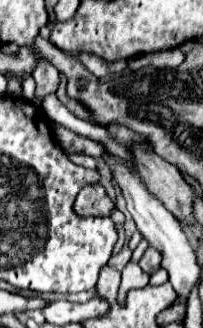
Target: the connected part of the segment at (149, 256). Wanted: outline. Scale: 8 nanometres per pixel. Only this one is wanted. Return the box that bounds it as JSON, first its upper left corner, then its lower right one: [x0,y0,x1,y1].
[139,246,161,274]

